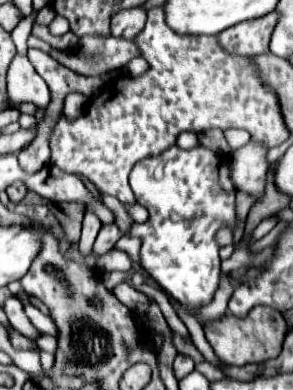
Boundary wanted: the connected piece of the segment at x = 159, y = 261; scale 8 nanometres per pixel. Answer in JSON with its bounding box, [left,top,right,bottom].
[130,145,238,307]

